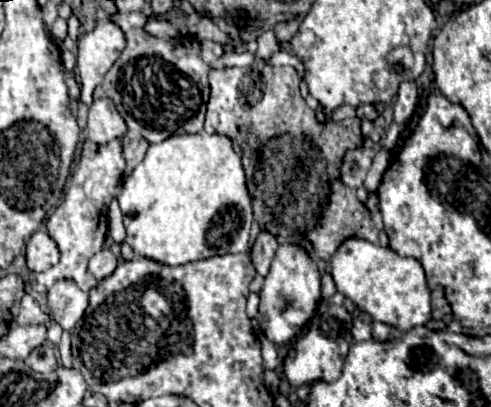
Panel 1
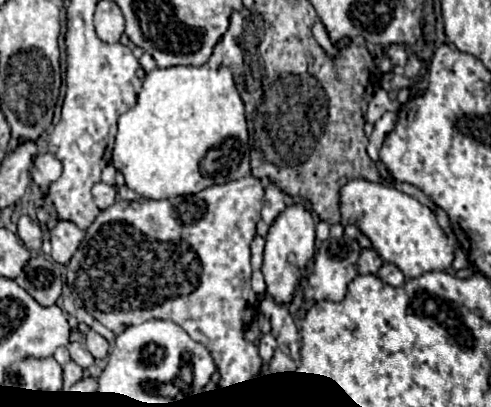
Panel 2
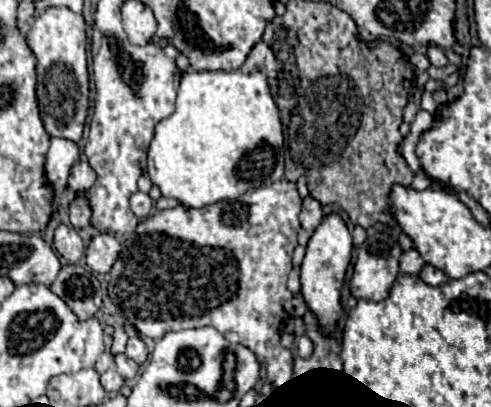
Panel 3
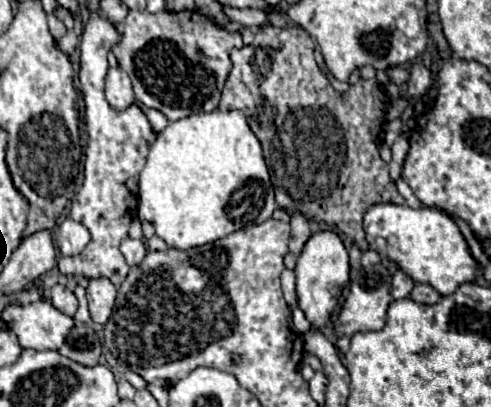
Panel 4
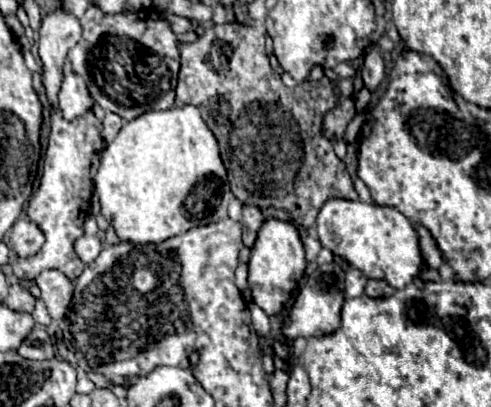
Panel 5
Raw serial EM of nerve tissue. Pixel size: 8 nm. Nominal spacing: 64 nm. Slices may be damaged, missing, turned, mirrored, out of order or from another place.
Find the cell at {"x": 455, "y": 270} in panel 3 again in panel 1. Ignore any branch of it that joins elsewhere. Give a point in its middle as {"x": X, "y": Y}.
{"x": 393, "y": 291}

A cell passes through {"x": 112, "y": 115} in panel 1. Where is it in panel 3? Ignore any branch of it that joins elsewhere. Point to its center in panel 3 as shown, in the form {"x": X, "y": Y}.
{"x": 139, "y": 23}

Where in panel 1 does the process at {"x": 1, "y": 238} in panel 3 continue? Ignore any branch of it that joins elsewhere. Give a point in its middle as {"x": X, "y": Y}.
{"x": 24, "y": 338}

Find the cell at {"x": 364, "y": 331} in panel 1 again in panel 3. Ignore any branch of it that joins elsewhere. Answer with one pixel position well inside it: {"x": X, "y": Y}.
{"x": 411, "y": 262}

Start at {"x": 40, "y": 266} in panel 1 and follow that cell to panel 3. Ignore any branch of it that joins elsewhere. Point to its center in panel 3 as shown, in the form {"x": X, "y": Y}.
{"x": 82, "y": 178}

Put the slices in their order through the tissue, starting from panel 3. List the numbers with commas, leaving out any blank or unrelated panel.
3, 2, 4, 5, 1

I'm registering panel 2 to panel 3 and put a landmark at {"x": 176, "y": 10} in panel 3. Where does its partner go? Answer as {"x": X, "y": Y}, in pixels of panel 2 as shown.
{"x": 145, "y": 4}

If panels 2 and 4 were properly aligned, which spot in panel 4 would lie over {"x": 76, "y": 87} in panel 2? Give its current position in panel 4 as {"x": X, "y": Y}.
{"x": 92, "y": 150}

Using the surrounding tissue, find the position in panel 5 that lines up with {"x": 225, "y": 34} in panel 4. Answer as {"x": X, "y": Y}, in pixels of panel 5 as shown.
{"x": 180, "y": 32}

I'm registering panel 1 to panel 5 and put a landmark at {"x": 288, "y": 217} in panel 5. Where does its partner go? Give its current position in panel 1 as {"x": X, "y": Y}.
{"x": 307, "y": 255}

